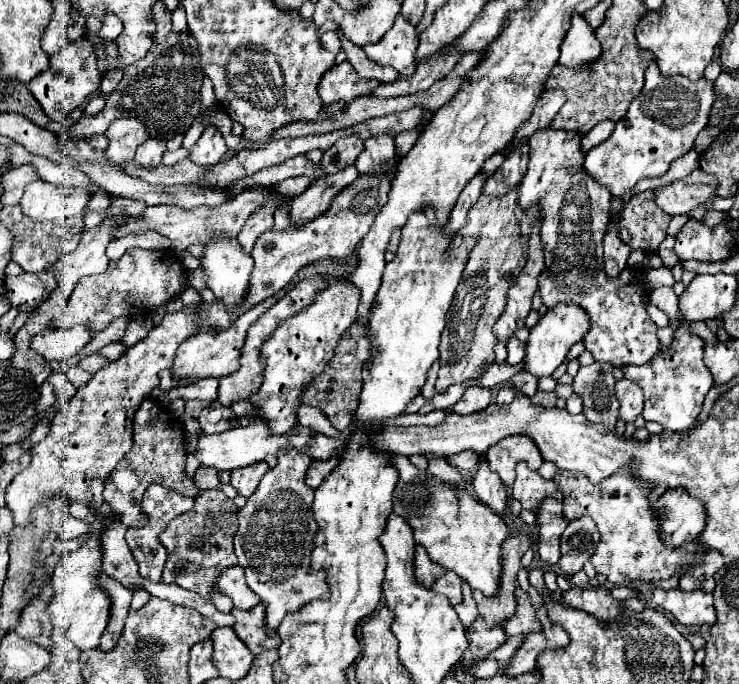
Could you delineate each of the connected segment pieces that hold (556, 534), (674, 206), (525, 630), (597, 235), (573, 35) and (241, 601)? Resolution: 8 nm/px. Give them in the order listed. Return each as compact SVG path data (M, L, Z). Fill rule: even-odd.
M545 498L537 512L537 552L541 560L555 566L561 558L559 538L569 520L563 514L563 504L553 498Z
M697 168L687 178L673 182L667 188L655 190L655 202L669 216L687 216L699 206L709 210L711 200L717 196L717 184L717 178Z
M517 588L515 598L517 598L517 612L509 620L503 622L505 634L507 636L521 636L521 634L531 634L531 632L541 632L541 622L537 620L535 608L531 606L527 592Z
M541 128L537 134L531 136L531 156L529 156L529 168L527 174L521 180L519 186L519 206L523 210L529 210L531 206L539 206L545 220L541 226L541 240L545 250L545 272L539 280L539 292L543 298L543 304L547 308L553 308L559 302L573 302L587 310L591 318L591 330L587 332L583 344L593 354L597 362L609 362L615 366L629 366L629 364L647 364L651 362L659 352L659 338L657 338L657 326L647 314L645 306L645 292L647 292L647 272L645 268L625 270L617 280L609 280L603 272L603 236L607 232L609 224L609 212L611 212L611 194L605 186L597 184L583 168L585 150L581 148L581 132L569 132L569 130L555 130L555 128Z
M573 16L569 32L561 44L559 64L581 70L585 64L595 62L601 56L601 44L595 38L595 32L589 28L583 16Z
M231 566L225 568L219 576L217 576L217 592L229 596L235 604L235 608L241 610L249 610L259 602L259 596L245 584L245 570L243 566Z

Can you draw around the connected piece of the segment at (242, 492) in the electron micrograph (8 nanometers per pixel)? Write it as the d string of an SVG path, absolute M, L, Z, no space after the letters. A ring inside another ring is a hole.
M257 462L257 464L251 464L251 466L245 466L245 468L237 468L231 472L231 486L237 490L239 496L243 498L249 498L257 486L259 486L259 480L267 474L269 466L265 462Z

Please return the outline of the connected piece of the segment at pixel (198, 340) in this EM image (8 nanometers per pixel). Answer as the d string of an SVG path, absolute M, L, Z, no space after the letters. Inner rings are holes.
M277 298L263 300L261 304L253 306L245 314L241 314L227 330L223 330L219 334L197 334L197 336L191 336L189 340L185 340L185 344L181 344L181 348L177 350L177 356L175 356L173 374L177 376L177 380L185 384L185 382L199 382L203 378L223 378L223 376L229 376L229 374L237 372L239 358L241 358L241 348L245 344L245 336L247 336L249 326L263 312L267 312L275 302L277 302Z

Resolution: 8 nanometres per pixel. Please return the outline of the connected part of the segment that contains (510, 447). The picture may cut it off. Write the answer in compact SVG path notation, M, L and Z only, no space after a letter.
M509 436L489 448L487 462L491 464L493 472L499 474L503 484L511 486L515 482L515 466L519 462L527 462L531 470L539 470L543 456L529 436Z

